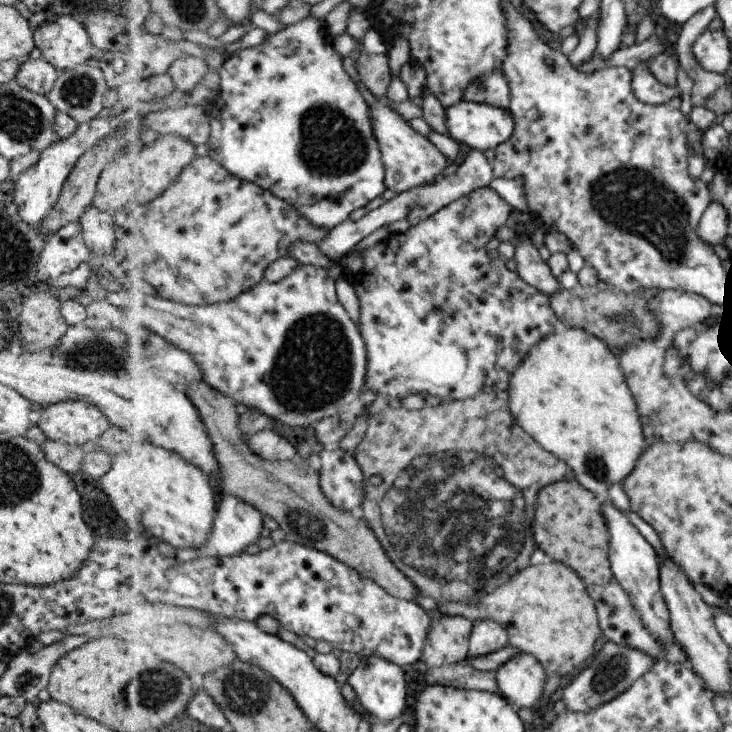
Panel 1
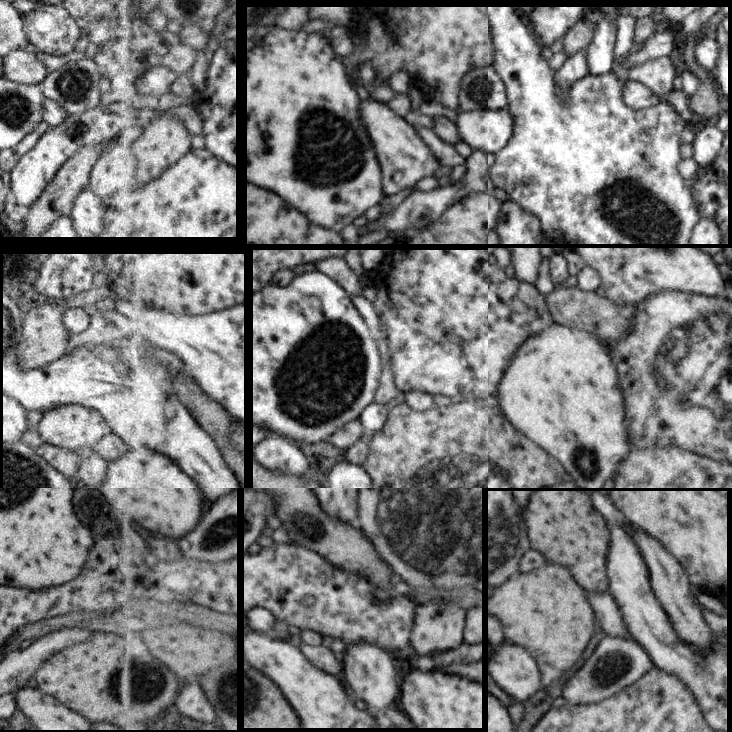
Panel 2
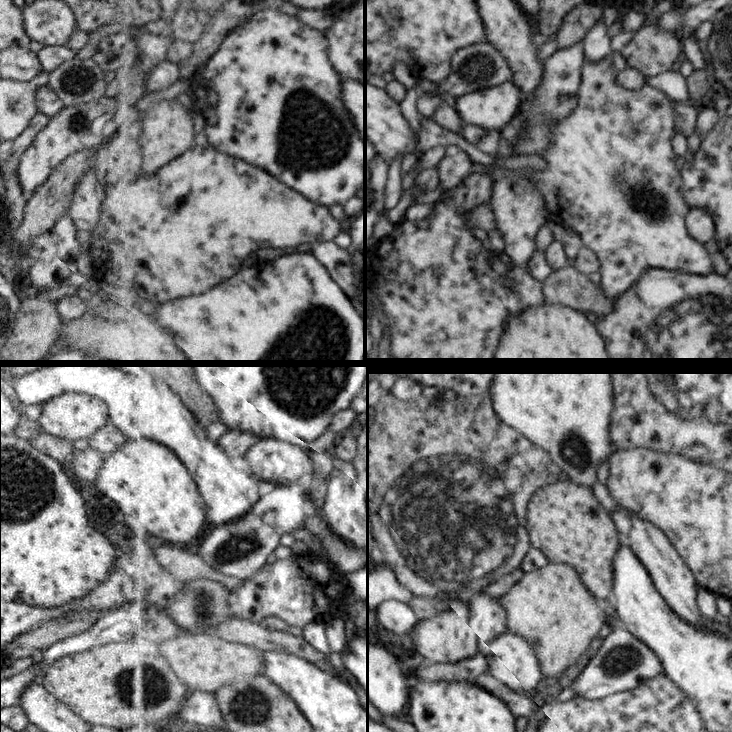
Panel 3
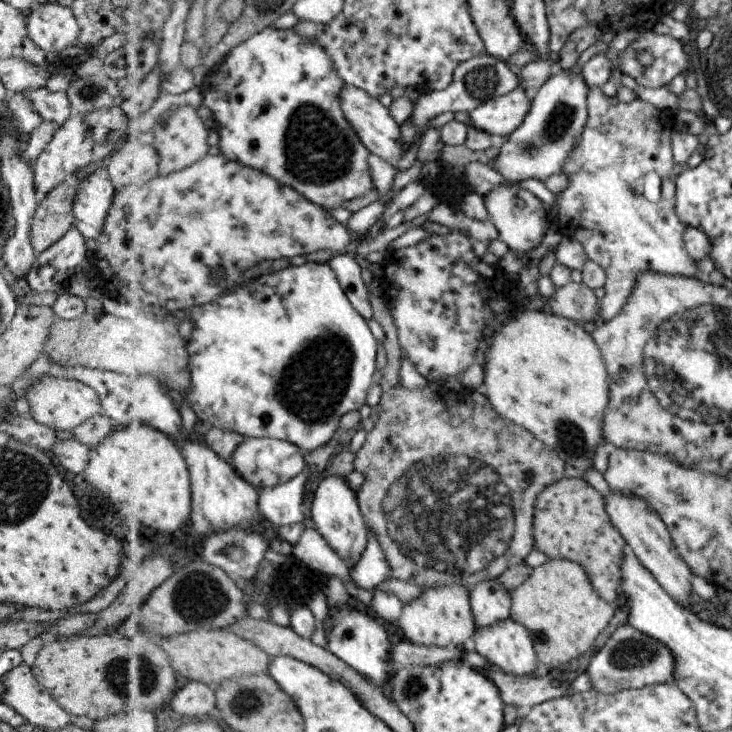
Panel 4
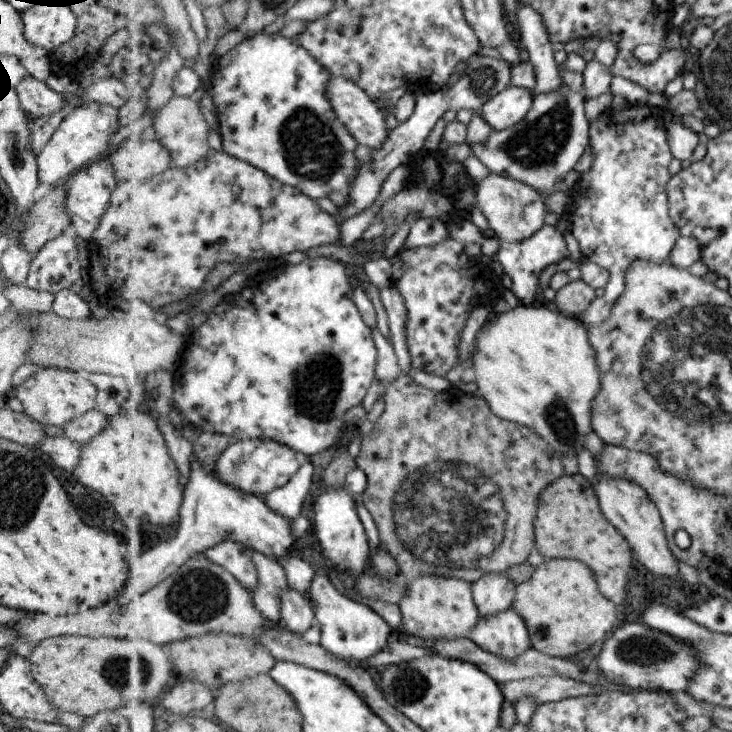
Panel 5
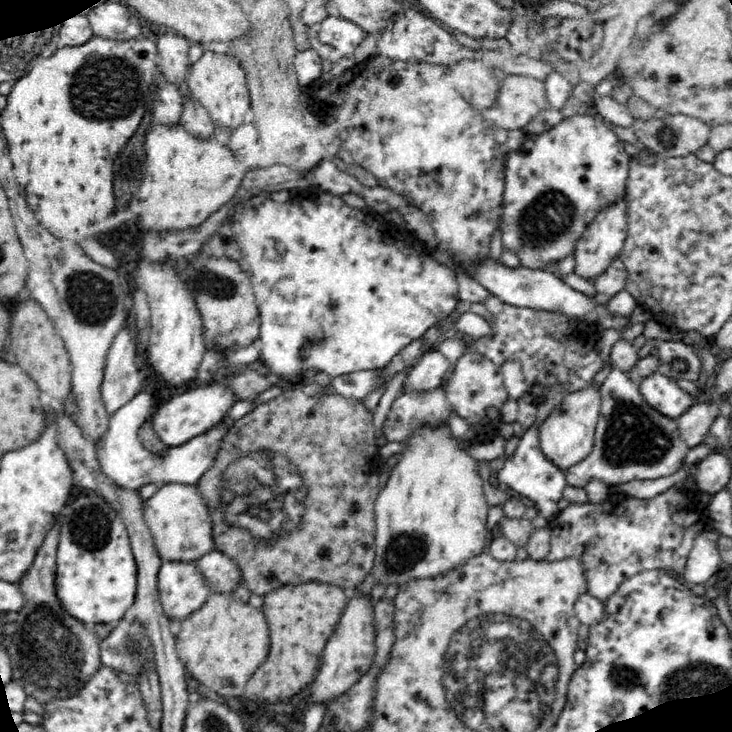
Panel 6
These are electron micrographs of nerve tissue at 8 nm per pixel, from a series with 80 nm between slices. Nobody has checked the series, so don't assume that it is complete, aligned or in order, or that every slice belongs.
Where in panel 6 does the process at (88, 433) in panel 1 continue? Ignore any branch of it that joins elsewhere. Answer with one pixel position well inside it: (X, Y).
(217, 81)

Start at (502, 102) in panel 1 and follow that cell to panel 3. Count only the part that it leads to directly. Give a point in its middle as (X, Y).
(481, 67)

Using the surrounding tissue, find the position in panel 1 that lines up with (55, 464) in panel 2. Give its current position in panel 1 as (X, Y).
(52, 455)

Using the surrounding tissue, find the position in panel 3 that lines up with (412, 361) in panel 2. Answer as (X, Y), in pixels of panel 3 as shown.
(400, 342)

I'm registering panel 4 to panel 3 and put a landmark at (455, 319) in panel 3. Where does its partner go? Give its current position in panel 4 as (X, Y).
(459, 332)

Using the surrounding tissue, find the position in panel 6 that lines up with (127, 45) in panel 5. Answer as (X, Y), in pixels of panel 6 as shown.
(567, 20)

